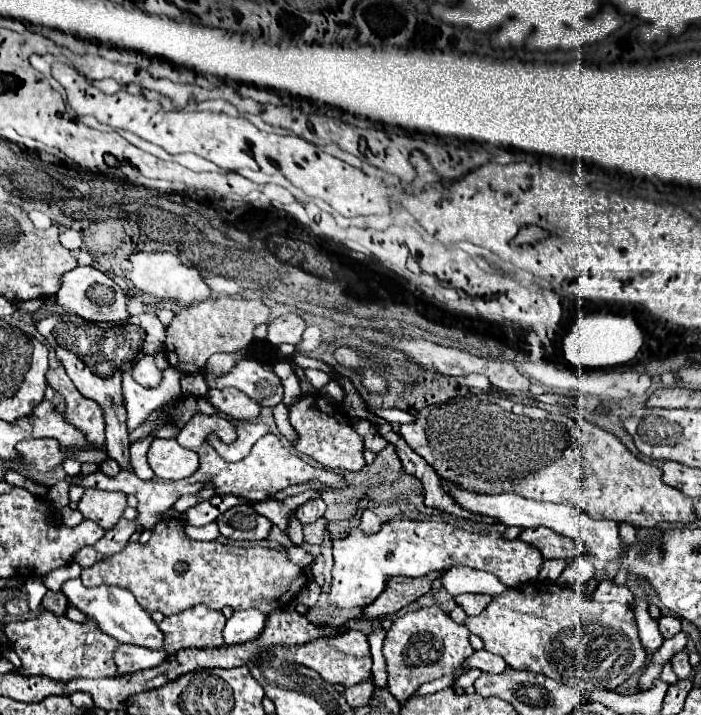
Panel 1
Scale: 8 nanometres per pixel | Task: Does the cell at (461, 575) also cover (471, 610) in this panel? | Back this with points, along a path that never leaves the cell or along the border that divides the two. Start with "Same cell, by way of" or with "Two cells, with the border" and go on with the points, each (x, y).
Two cells, with the border (454, 597), (457, 597), (458, 594), (465, 593), (487, 594), (493, 597)

